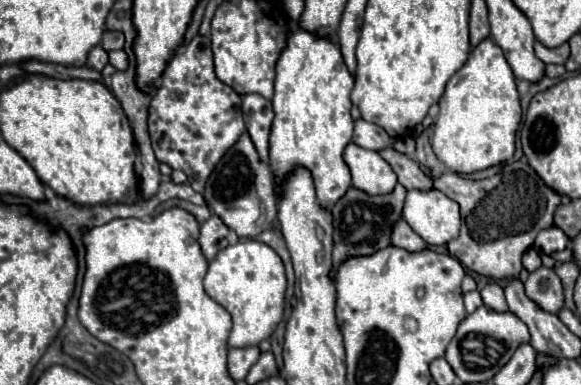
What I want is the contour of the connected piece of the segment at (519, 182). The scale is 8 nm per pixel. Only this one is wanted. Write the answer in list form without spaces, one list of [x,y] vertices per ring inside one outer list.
[[[525,160],[507,162],[495,176],[485,180],[467,180],[447,168],[439,178],[433,178],[429,168],[425,174],[431,178],[433,188],[445,192],[461,206],[461,234],[447,244],[449,254],[477,274],[517,278],[523,268],[523,252],[533,246],[541,230],[553,226],[553,212],[561,196],[549,188]]]

